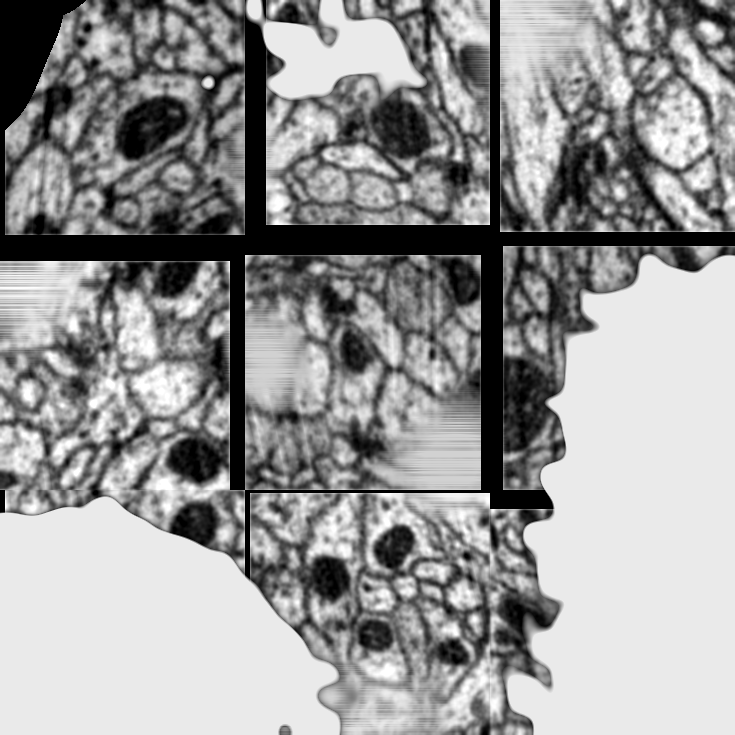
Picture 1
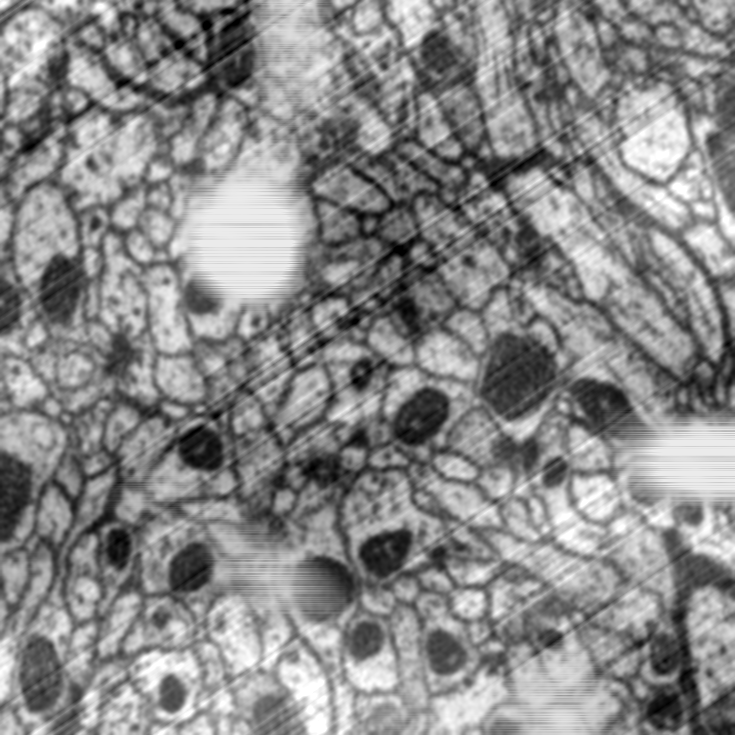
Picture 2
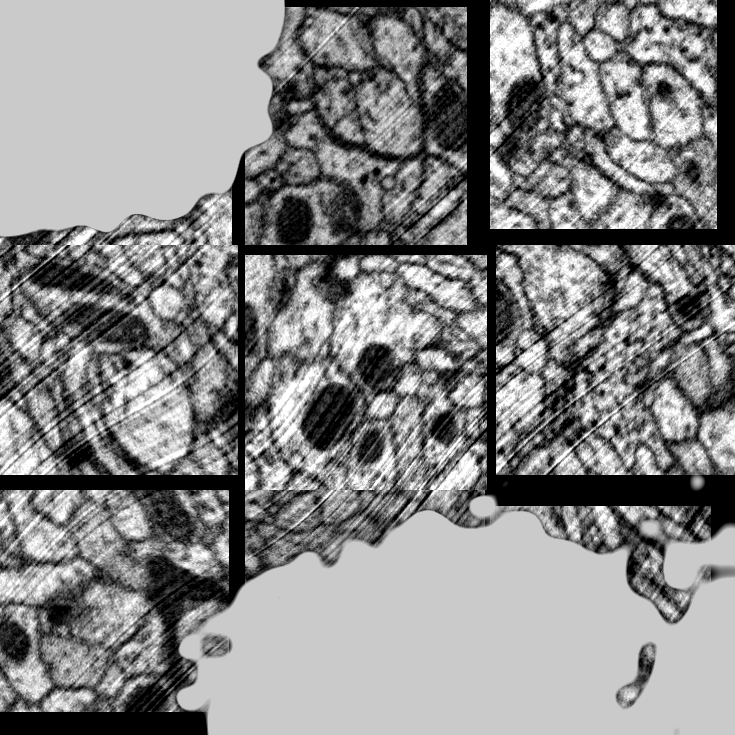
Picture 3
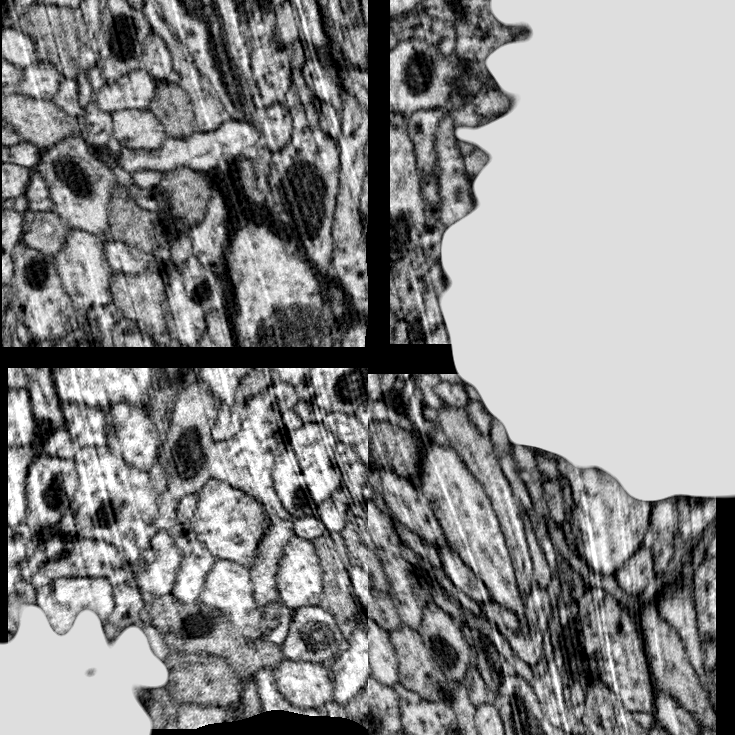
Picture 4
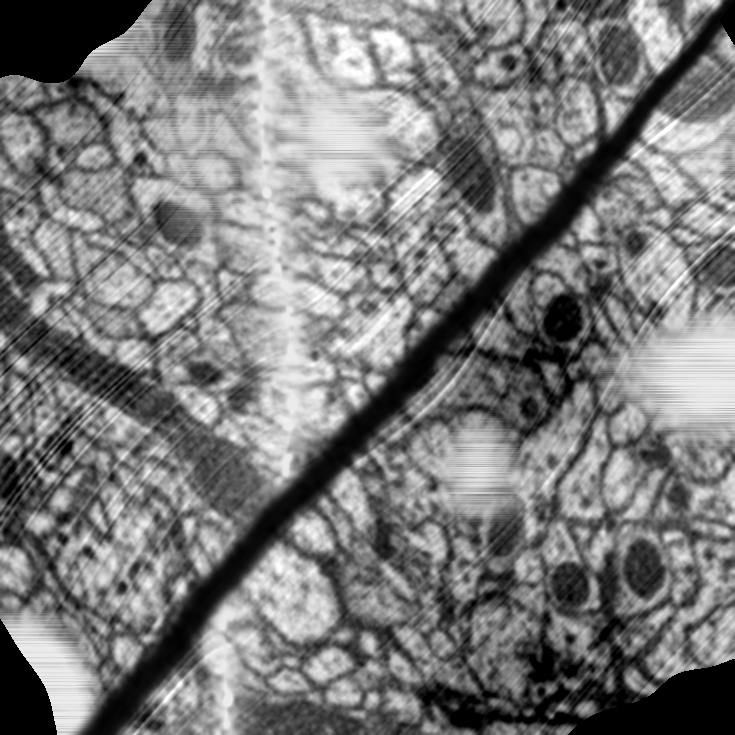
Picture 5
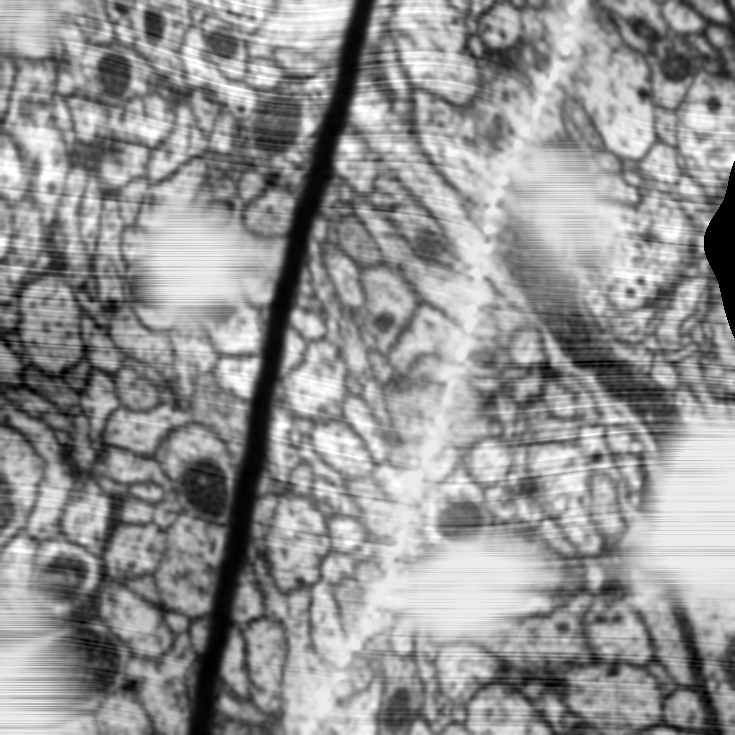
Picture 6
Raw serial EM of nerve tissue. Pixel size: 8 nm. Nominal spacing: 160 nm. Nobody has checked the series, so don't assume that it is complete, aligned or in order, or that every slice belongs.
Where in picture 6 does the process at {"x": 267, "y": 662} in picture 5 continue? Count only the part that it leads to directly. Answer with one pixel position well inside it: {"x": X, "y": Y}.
{"x": 594, "y": 64}

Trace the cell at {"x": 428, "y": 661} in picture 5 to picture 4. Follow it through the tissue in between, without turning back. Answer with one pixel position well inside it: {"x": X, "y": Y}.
{"x": 379, "y": 411}

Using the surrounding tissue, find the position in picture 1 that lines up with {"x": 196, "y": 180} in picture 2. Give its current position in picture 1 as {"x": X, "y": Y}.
{"x": 214, "y": 157}

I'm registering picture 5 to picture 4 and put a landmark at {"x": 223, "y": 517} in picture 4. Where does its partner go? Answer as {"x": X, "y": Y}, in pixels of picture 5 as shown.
{"x": 404, "y": 135}

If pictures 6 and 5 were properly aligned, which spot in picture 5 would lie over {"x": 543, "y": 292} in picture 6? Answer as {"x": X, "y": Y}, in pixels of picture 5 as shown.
{"x": 188, "y": 447}

